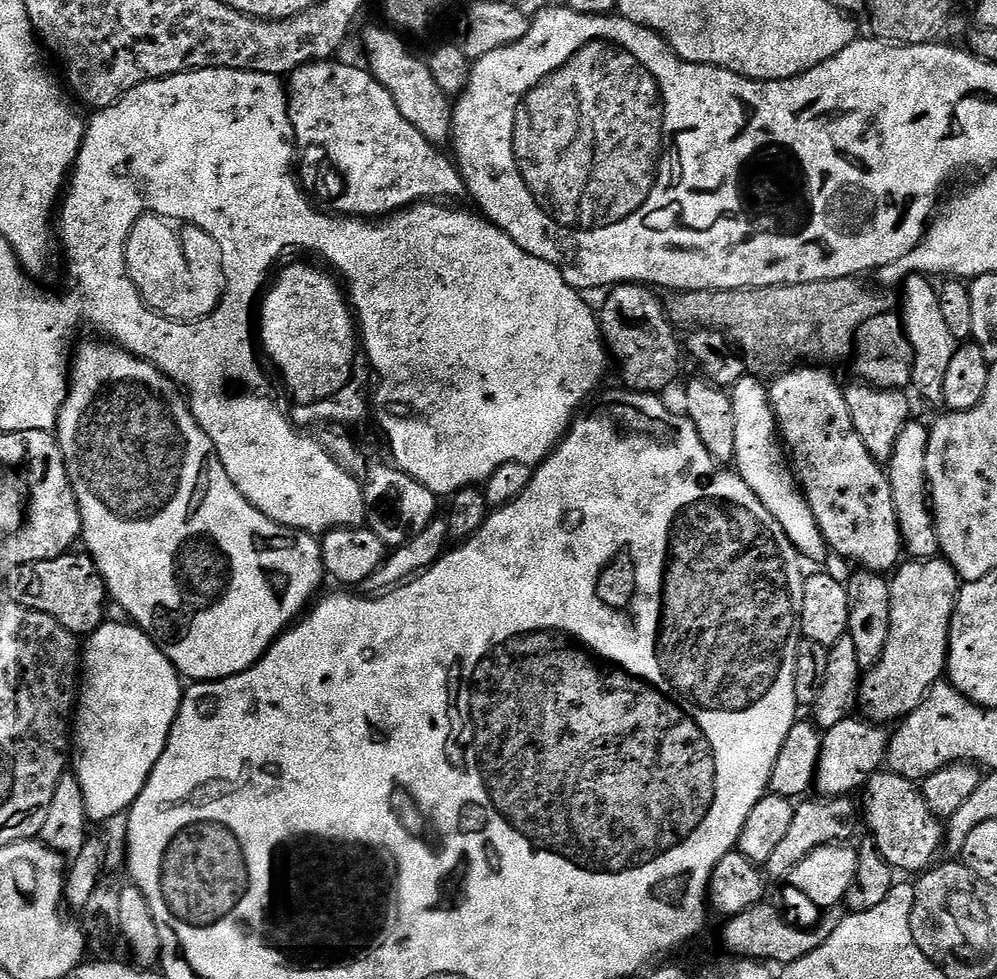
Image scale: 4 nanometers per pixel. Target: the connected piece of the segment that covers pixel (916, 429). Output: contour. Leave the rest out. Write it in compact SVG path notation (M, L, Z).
M909 422L902 430L902 434L898 434L898 443L894 446L894 454L887 462L886 471L890 482L890 494L894 494L894 510L898 518L903 551L914 560L934 560L940 556L940 547L936 533L936 519L932 516L926 474L929 425L916 423Z

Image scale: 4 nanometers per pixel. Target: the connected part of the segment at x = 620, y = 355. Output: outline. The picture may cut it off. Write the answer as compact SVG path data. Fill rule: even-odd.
M617 284L611 289L612 292L604 300L604 305L601 308L598 308L598 323L600 326L600 334L606 345L607 351L610 353L611 359L612 356L614 359L620 363L620 372L624 375L624 380L629 389L634 392L647 392L649 394L660 394L663 393L663 388L668 388L676 380L676 375L680 372L680 352L682 356L682 344L676 341L676 332L677 329L674 327L671 320L668 319L668 309L666 307L665 301L663 299L659 300L655 296L657 293L653 291L651 287L645 286L643 284Z

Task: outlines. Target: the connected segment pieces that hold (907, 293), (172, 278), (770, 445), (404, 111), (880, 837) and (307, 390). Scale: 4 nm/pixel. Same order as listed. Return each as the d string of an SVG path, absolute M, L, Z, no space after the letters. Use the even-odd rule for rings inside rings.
M908 274L905 278L904 296L902 292L898 300L898 315L904 322L904 333L914 350L911 387L916 388L922 399L938 406L943 405L946 369L950 366L950 358L954 358L958 342L942 318L942 309L938 307L937 285L927 275Z
M146 218L134 230L126 262L130 278L139 288L141 305L149 312L160 311L172 322L176 322L176 318L192 322L194 316L206 320L208 312L222 308L226 282L230 280L222 242L218 240L218 232L210 226L180 220L180 232L172 232L162 226L160 220Z
M746 374L731 388L730 395L734 402L734 422L738 426L734 442L735 471L740 473L746 486L754 490L762 506L766 506L766 510L774 514L778 526L782 526L786 538L790 538L790 542L799 550L805 561L820 560L824 555L829 555L830 549L824 542L822 530L789 467L790 460L776 427L776 415L765 381L755 374Z
M388 28L365 30L364 52L368 55L367 67L373 78L394 98L402 118L406 118L406 122L410 122L414 130L422 133L431 144L447 145L452 134L453 105L449 96L439 88L438 82L434 82L434 74L430 74L427 63L421 57L419 60L404 45L405 37L399 31Z
M881 770L868 781L863 796L862 820L868 823L871 839L882 858L894 870L923 873L937 859L936 851L939 853L942 848L942 820L926 806L923 791L913 781Z
M306 264L286 267L270 292L265 293L260 311L261 347L279 368L294 404L308 405L333 399L347 389L356 348L358 352L358 332L345 293L343 296L328 275Z

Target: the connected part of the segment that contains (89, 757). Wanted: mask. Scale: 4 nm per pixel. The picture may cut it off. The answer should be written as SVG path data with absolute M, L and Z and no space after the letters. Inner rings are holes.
M105 622L101 624L98 631L87 637L86 643L82 648L82 696L84 692L84 705L81 708L79 705L74 712L74 731L70 736L70 760L74 765L74 774L82 786L82 796L86 798L86 814L89 821L92 822L96 822L96 820L105 822L119 812L128 812L131 809L133 802L139 798L140 792L146 786L146 782L150 778L158 758L162 758L162 754L166 750L168 735L176 721L176 715L180 709L180 701L182 699L182 687L180 688L182 677L177 672L176 667L168 661L168 657L165 656L159 644L148 633L137 628L135 624L131 622L124 623L111 624L111 622Z

